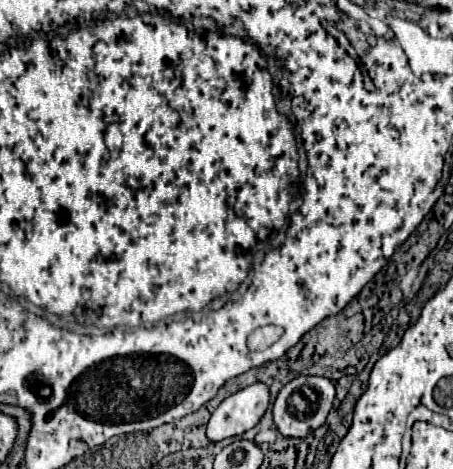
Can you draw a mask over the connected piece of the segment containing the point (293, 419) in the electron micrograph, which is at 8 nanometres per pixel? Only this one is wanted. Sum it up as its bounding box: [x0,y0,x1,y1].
[274,375,334,437]

